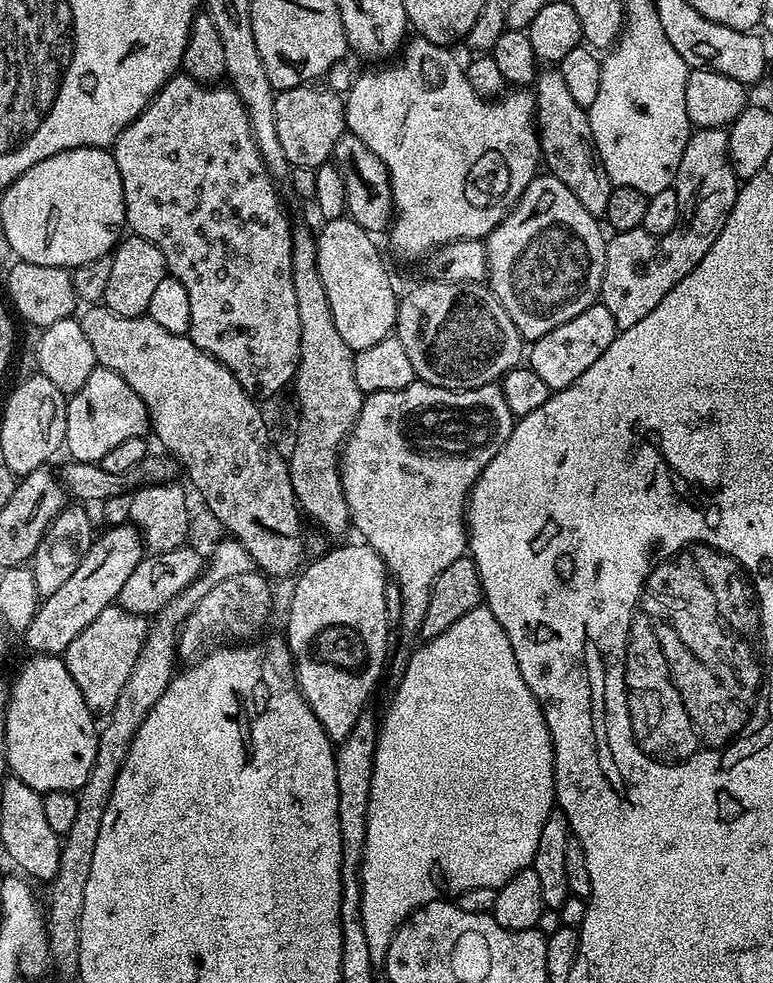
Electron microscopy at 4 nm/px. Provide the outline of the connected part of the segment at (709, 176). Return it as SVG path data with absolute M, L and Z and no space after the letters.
M696 128L693 131L692 137L686 142L682 162L678 162L674 187L678 194L680 220L670 234L655 236L638 226L634 230L615 233L608 240L599 303L604 304L610 314L614 314L617 329L623 330L634 326L634 322L642 322L642 318L646 318L646 314L650 314L650 310L654 310L654 306L658 306L658 302L662 302L662 298L666 298L666 294L670 294L670 290L674 290L674 286L678 286L678 282L682 282L682 278L686 278L686 274L690 274L690 270L702 262L702 258L706 258L706 250L714 246L714 238L718 238L738 191L738 181L728 157L728 133L725 129Z

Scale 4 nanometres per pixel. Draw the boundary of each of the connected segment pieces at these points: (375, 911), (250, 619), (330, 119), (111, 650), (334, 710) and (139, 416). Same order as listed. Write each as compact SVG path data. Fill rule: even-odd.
M486 606L470 610L470 614L462 614L450 630L442 630L438 638L425 640L421 648L408 660L404 673L400 676L400 685L392 696L392 705L388 708L384 720L379 721L374 754L374 770L370 782L370 802L366 814L366 842L360 867L362 900L362 926L366 932L366 942L370 946L370 958L374 962L383 961L384 955L392 941L396 929L403 924L411 912L417 912L422 906L441 899L440 887L451 894L459 894L477 888L490 886L497 889L518 870L530 868L532 859L538 850L538 837L542 834L542 826L546 826L546 818L557 807L556 783L554 782L554 750L550 730L546 726L544 711L534 698L530 686L522 682L522 670L518 670L518 661L514 659L514 646L510 646L510 638L506 638L506 630L498 626L498 618L490 614Z
M256 570L234 574L234 578L218 582L218 586L214 586L186 618L180 630L179 655L196 658L209 646L235 646L259 637L272 612L272 588L268 584L271 584L269 577Z
M300 84L276 93L274 122L278 126L278 142L292 168L320 168L332 160L332 151L340 136L345 135L345 97L328 88Z
M113 606L102 610L102 614L98 614L62 653L66 670L70 670L70 678L74 678L74 686L82 690L82 698L86 698L86 706L93 714L107 714L112 711L114 702L118 702L118 694L122 694L122 686L126 686L134 662L138 662L138 650L142 650L148 625L145 617Z
M355 543L332 548L309 564L307 561L295 577L292 601L288 604L286 639L296 669L296 687L333 742L344 740L346 734L354 730L354 722L358 722L360 715L369 707L368 699L384 672L384 659L388 656L390 621L386 614L386 569L380 555L370 545Z
M97 366L90 378L86 378L82 390L74 393L68 401L64 443L73 461L97 463L107 452L114 450L114 446L126 442L126 438L147 437L149 432L148 411L142 398L138 398L138 394L134 394L134 390L114 374L114 370Z

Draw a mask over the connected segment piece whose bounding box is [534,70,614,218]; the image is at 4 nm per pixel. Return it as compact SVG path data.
M558 70L537 71L534 95L534 123L536 134L540 137L543 167L551 176L558 178L558 182L562 182L562 186L566 186L566 190L570 190L570 194L574 194L574 198L578 198L578 202L582 202L582 206L586 206L586 210L590 210L592 216L603 218L606 214L606 205L612 201L614 185L600 164L587 111L578 106L578 102L574 102L574 97L570 95L566 82Z

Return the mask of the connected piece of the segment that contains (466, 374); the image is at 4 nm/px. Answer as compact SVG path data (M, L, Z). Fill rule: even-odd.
M431 279L414 285L405 296L403 293L396 305L394 335L406 349L410 366L414 366L416 380L422 384L455 392L497 383L501 376L517 367L525 355L526 341L518 326L510 322L510 314L506 314L502 302L498 302L492 289L483 283Z

